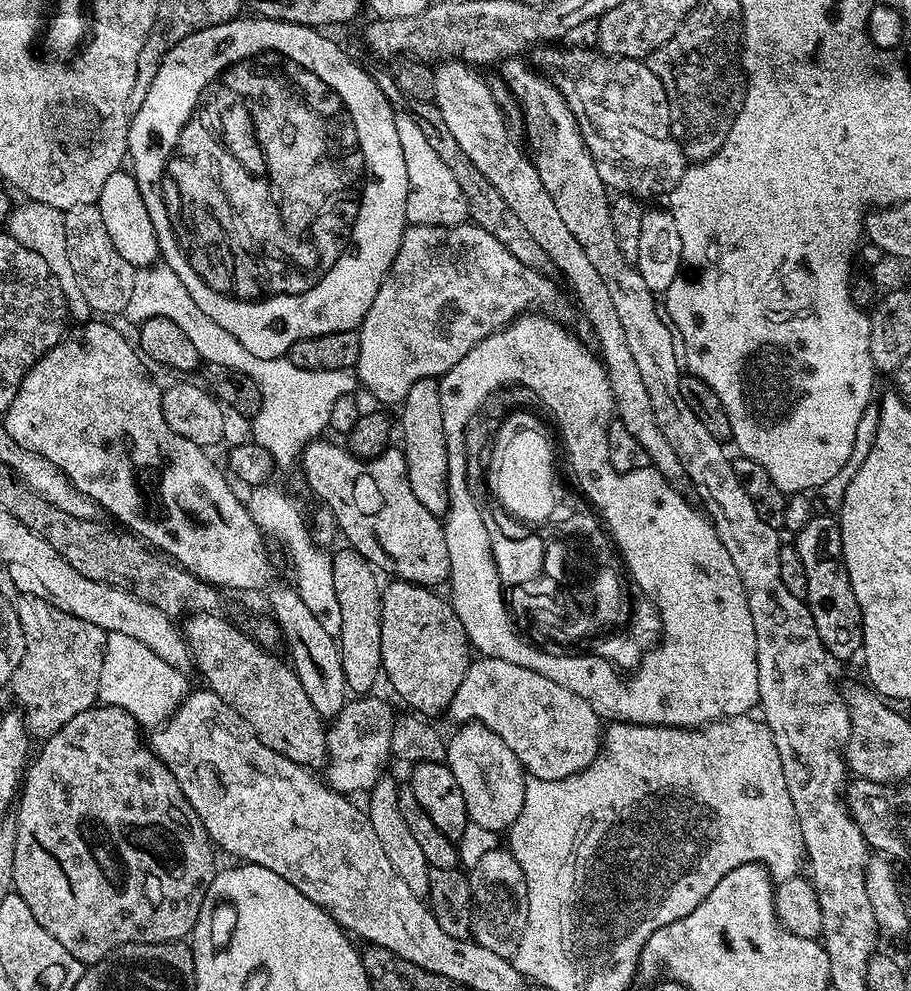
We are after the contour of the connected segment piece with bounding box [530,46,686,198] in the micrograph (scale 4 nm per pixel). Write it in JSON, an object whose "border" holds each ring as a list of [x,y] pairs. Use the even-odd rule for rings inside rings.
{"border":[[[536,46],[531,49],[531,63],[537,72],[548,77],[552,81],[558,91],[562,94],[562,98],[566,100],[566,106],[570,106],[570,110],[576,119],[578,130],[584,139],[584,145],[587,146],[588,152],[594,158],[594,166],[598,166],[598,178],[602,178],[605,188],[616,194],[627,194],[632,197],[645,198],[644,196],[660,196],[667,197],[668,193],[674,190],[674,186],[678,186],[678,182],[682,178],[686,161],[684,152],[680,148],[680,144],[674,138],[672,133],[672,111],[668,105],[668,95],[662,86],[662,82],[658,82],[658,74],[654,74],[654,70],[650,70],[644,60],[631,60],[630,58],[622,58],[621,56],[606,56],[599,51],[591,52],[588,48],[560,48],[564,46]]]}

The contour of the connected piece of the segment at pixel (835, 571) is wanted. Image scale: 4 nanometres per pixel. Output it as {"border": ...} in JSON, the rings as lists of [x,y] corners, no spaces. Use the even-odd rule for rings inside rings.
{"border":[[[813,514],[800,532],[795,533],[794,547],[806,566],[806,603],[814,618],[818,638],[822,638],[829,657],[848,660],[864,647],[864,627],[858,602],[854,598],[854,586],[850,586],[850,574],[844,565],[842,534],[837,517],[832,514]]]}

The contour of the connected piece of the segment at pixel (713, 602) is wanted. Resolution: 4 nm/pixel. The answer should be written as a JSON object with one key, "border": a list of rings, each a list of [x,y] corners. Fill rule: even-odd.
{"border":[[[525,314],[516,317],[511,324],[507,324],[505,328],[501,328],[500,331],[490,334],[482,342],[478,342],[474,346],[474,350],[470,354],[466,354],[466,358],[462,358],[462,362],[458,362],[458,366],[454,366],[447,372],[446,375],[439,377],[439,384],[441,390],[441,404],[442,404],[442,421],[445,427],[445,442],[446,450],[449,456],[449,508],[446,515],[446,519],[443,521],[444,533],[446,534],[446,550],[450,550],[450,570],[452,571],[450,577],[450,585],[452,584],[452,596],[450,595],[450,603],[453,610],[458,614],[458,618],[462,622],[462,626],[466,630],[468,635],[469,645],[473,649],[477,648],[477,653],[480,656],[493,656],[494,658],[502,658],[506,662],[514,662],[514,666],[526,666],[526,670],[534,670],[534,674],[542,674],[542,678],[550,678],[550,682],[558,682],[558,686],[566,686],[566,690],[574,690],[574,694],[578,694],[578,698],[586,698],[586,702],[590,702],[590,706],[594,706],[594,710],[599,712],[601,721],[604,722],[619,722],[621,724],[649,724],[650,726],[662,726],[663,728],[702,728],[706,724],[714,724],[718,720],[729,720],[732,716],[747,717],[748,712],[757,707],[760,703],[760,695],[758,694],[758,650],[756,649],[756,643],[754,642],[754,618],[750,618],[750,606],[748,605],[748,599],[746,598],[746,590],[742,586],[742,578],[738,578],[738,570],[734,570],[734,562],[728,560],[728,555],[723,552],[720,547],[720,539],[716,537],[716,533],[712,526],[712,521],[701,517],[696,512],[691,512],[692,508],[684,501],[684,496],[680,493],[681,489],[677,485],[671,484],[666,477],[657,472],[655,468],[649,466],[647,468],[635,468],[633,472],[617,472],[611,464],[607,463],[605,457],[602,456],[591,456],[587,461],[580,461],[577,464],[575,470],[578,470],[579,477],[583,478],[585,487],[588,487],[590,498],[588,498],[588,504],[586,508],[580,507],[580,512],[576,512],[576,520],[564,520],[564,536],[568,536],[568,528],[572,528],[572,536],[576,536],[576,544],[568,544],[568,540],[564,540],[564,544],[560,544],[560,540],[556,540],[556,528],[544,528],[544,538],[537,538],[535,540],[531,538],[522,538],[521,540],[515,540],[512,537],[512,530],[506,523],[506,509],[502,506],[502,500],[496,492],[484,492],[482,494],[470,494],[468,488],[464,488],[464,448],[460,448],[460,428],[463,428],[464,421],[471,412],[474,411],[477,405],[480,404],[481,400],[485,397],[484,384],[497,384],[508,386],[510,384],[516,384],[522,379],[529,380],[531,386],[536,388],[540,392],[540,384],[548,390],[552,388],[552,392],[576,392],[578,388],[604,388],[604,424],[607,428],[614,423],[614,405],[612,402],[612,391],[610,390],[610,382],[608,381],[608,373],[605,372],[603,363],[595,355],[592,356],[571,336],[569,329],[565,325],[557,324],[555,320],[543,315],[543,314]],[[606,515],[608,519],[612,520],[614,527],[614,538],[608,530],[598,530],[602,526],[606,526]]]}

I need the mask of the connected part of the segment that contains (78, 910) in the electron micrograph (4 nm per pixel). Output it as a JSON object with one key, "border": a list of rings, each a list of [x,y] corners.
{"border":[[[101,703],[82,710],[82,714],[74,714],[74,718],[70,718],[70,722],[62,726],[62,730],[43,741],[41,748],[44,749],[37,756],[35,753],[34,759],[27,765],[22,777],[22,787],[18,792],[18,807],[15,809],[17,812],[14,812],[16,845],[12,879],[15,895],[20,896],[26,906],[30,906],[30,914],[38,918],[38,926],[42,926],[42,930],[50,930],[50,934],[54,934],[54,938],[58,938],[58,942],[62,942],[62,946],[66,946],[66,950],[85,966],[98,963],[122,944],[165,944],[171,940],[183,941],[191,937],[192,927],[198,922],[198,914],[206,898],[206,890],[210,890],[210,882],[218,871],[217,853],[198,814],[194,814],[174,774],[170,774],[168,767],[156,757],[145,737],[144,740],[140,737],[140,732],[141,725],[121,708]]]}

